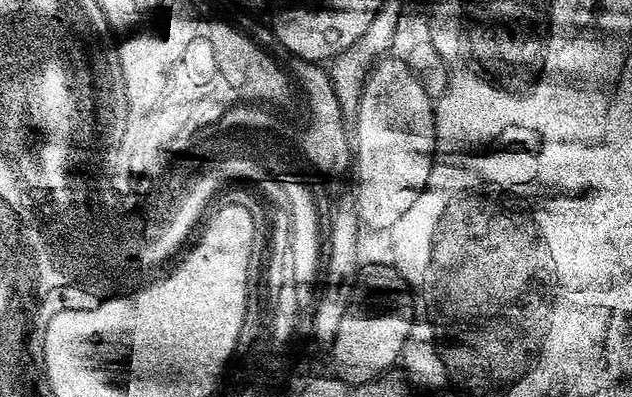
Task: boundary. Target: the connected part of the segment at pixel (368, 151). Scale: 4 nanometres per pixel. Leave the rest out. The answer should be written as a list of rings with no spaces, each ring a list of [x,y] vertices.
[[[379,57],[366,77],[356,115],[358,123],[354,130],[352,126],[352,138],[356,143],[356,170],[358,166],[356,199],[359,220],[363,227],[387,231],[396,224],[396,220],[400,220],[400,216],[404,216],[404,212],[408,212],[408,208],[412,208],[416,196],[430,181],[430,169],[434,163],[434,102],[431,91],[422,87],[423,79],[411,70],[405,60],[390,57]]]

